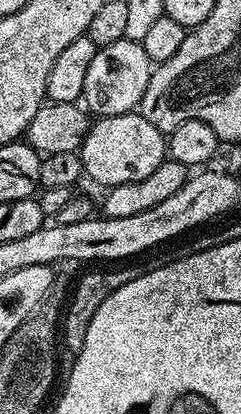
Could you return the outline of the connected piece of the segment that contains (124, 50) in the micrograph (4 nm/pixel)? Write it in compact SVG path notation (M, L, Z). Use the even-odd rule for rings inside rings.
M125 39L118 43L99 46L93 62L86 69L82 101L87 112L97 118L133 112L146 95L146 87L150 87L153 68L154 62L150 55L146 55L141 42Z

